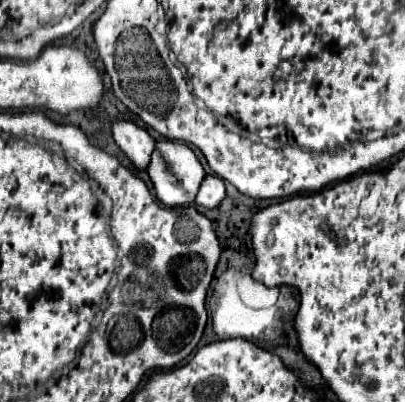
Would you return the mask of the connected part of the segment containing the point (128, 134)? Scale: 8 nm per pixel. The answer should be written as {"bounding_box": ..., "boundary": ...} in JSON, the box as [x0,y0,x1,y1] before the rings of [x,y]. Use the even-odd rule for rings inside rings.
{"bounding_box":[112,120,154,168],"boundary":[[[118,120],[112,124],[112,136],[136,168],[148,166],[150,154],[154,150],[154,138],[144,128],[128,120]]]}

